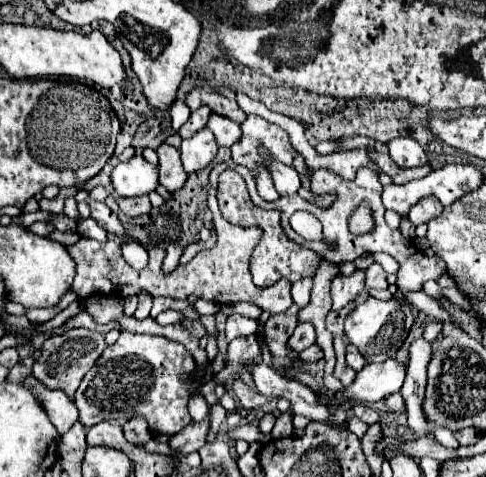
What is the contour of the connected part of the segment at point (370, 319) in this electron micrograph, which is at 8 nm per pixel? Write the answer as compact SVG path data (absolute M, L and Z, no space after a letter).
M367 297L345 317L345 337L363 355L367 355L367 361L375 361L375 359L381 361L385 357L393 357L393 353L403 343L403 337L407 335L411 325L413 325L413 313L409 305L403 305L397 299L379 301L379 299Z

